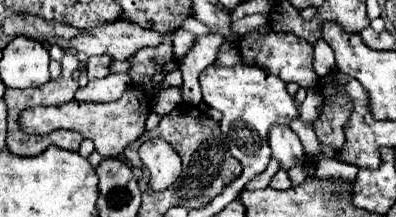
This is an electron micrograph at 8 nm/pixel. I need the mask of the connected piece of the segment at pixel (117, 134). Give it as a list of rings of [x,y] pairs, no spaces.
[[[127,88],[119,100],[107,102],[107,104],[73,100],[73,102],[67,102],[67,104],[61,104],[61,106],[27,108],[21,114],[21,130],[27,132],[27,134],[51,134],[53,130],[59,130],[59,128],[75,130],[83,138],[93,140],[97,152],[103,158],[113,158],[113,156],[121,156],[123,150],[131,142],[135,142],[143,136],[149,110],[151,110],[149,98],[147,98],[147,106],[145,106],[145,92],[141,88]]]

